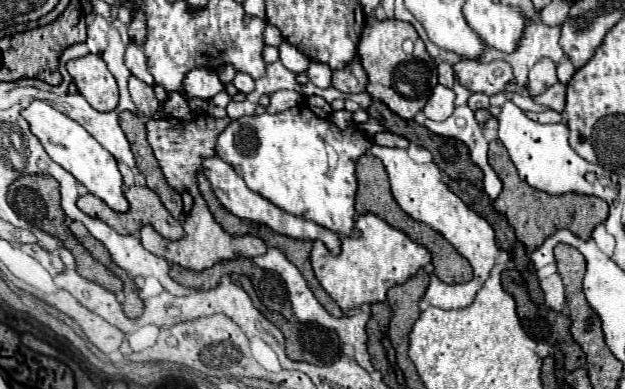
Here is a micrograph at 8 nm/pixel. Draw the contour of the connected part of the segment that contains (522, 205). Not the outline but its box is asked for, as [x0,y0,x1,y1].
[490,141,608,249]

